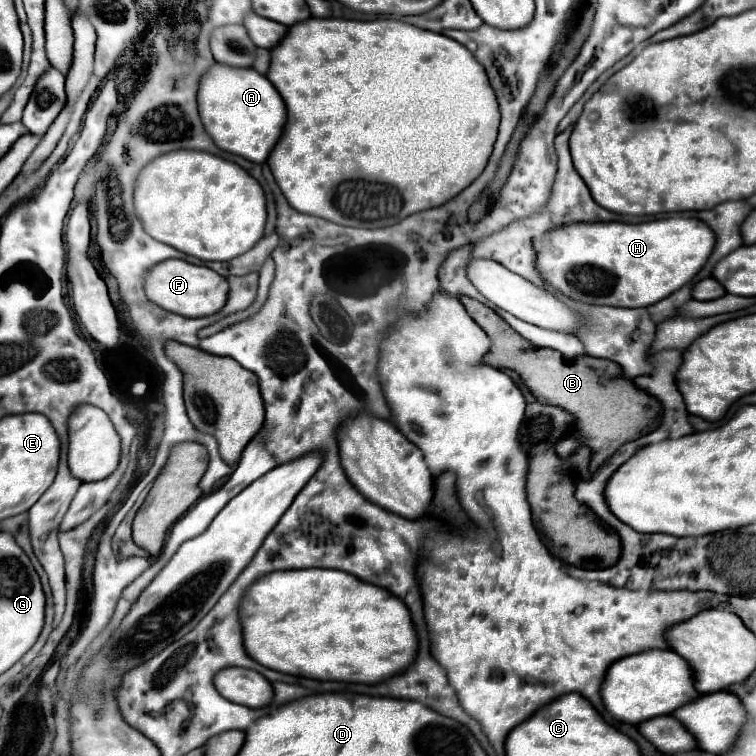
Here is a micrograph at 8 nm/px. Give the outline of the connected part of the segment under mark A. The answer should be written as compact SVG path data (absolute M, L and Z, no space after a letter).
M213 64L201 78L197 102L199 116L205 122L205 130L209 130L213 142L221 150L243 156L255 164L263 164L269 158L273 144L279 142L285 130L287 110L283 98L277 94L273 84L253 68L241 70Z

